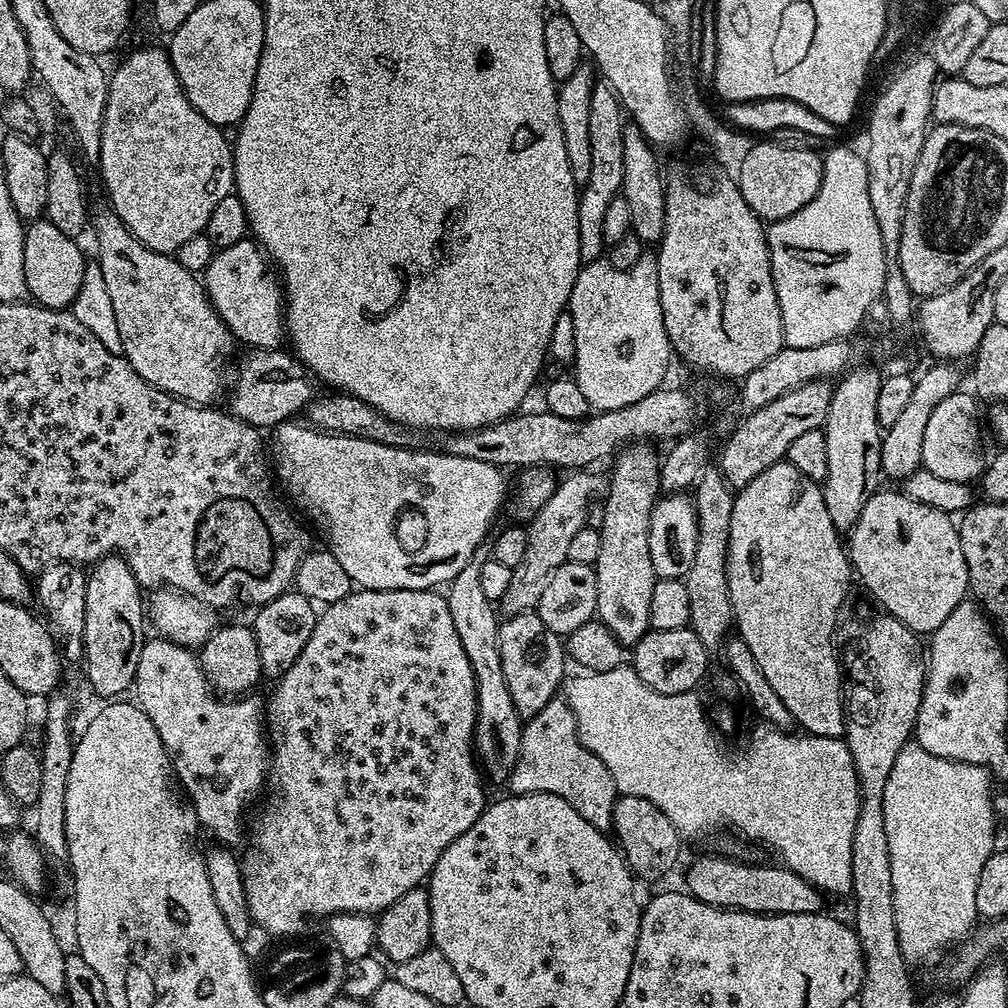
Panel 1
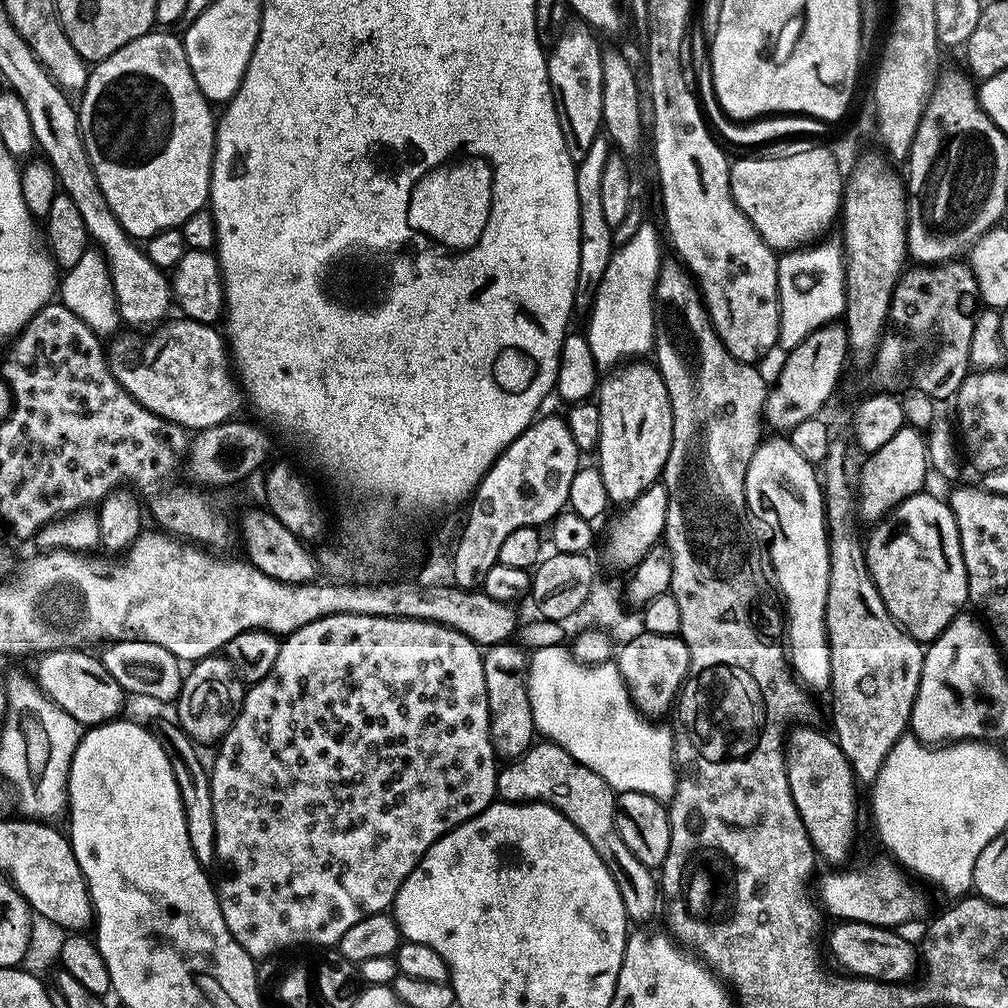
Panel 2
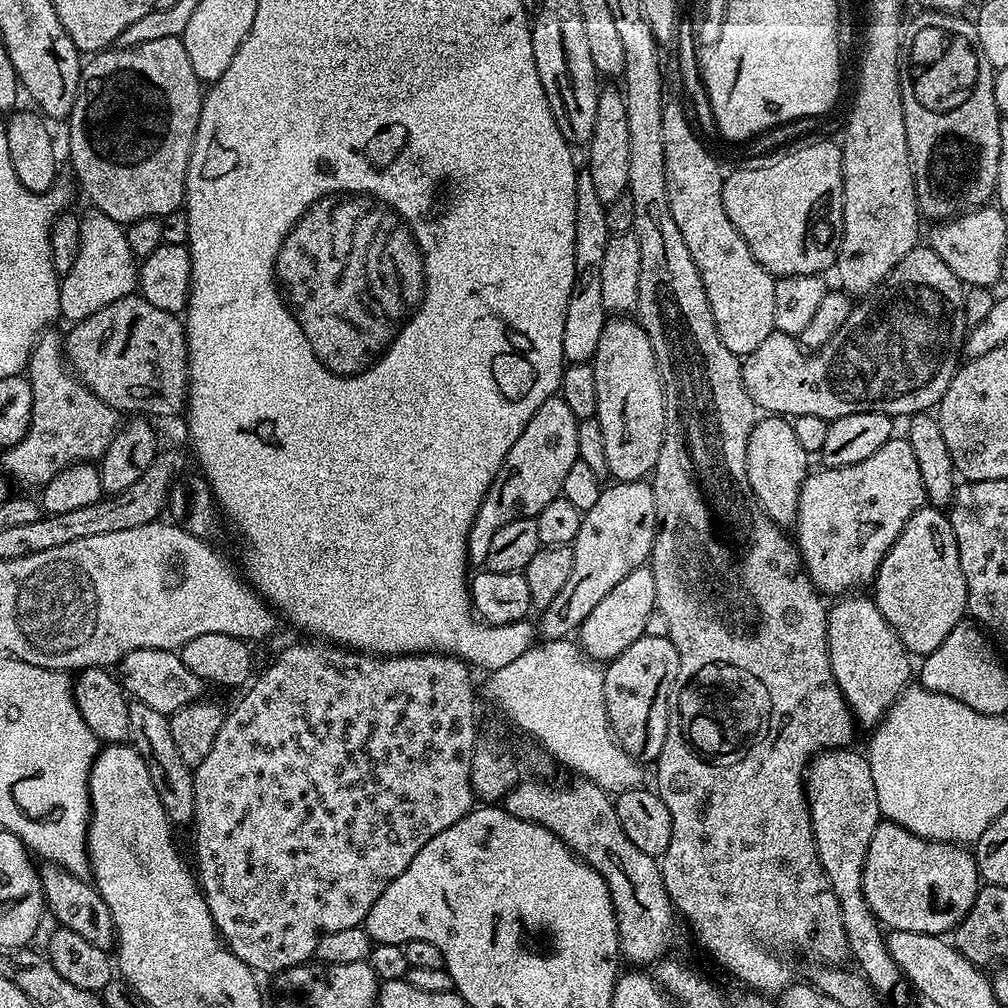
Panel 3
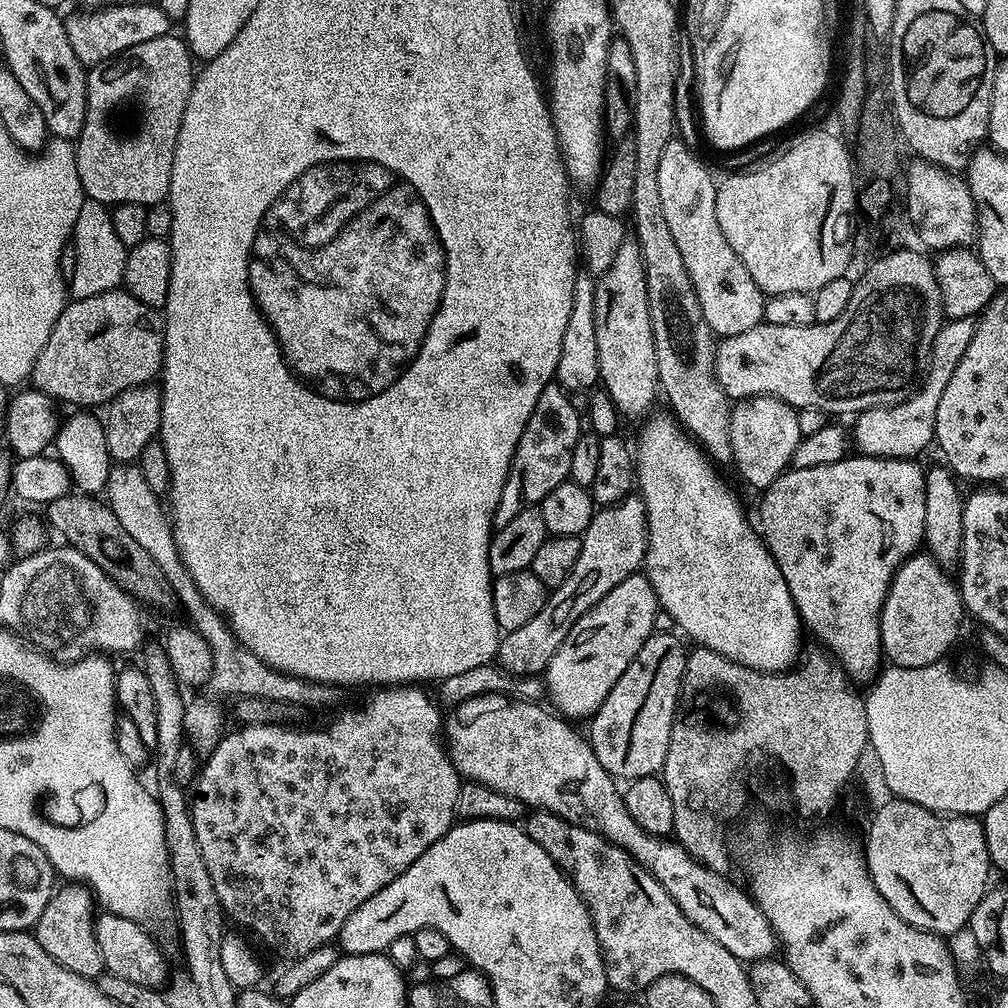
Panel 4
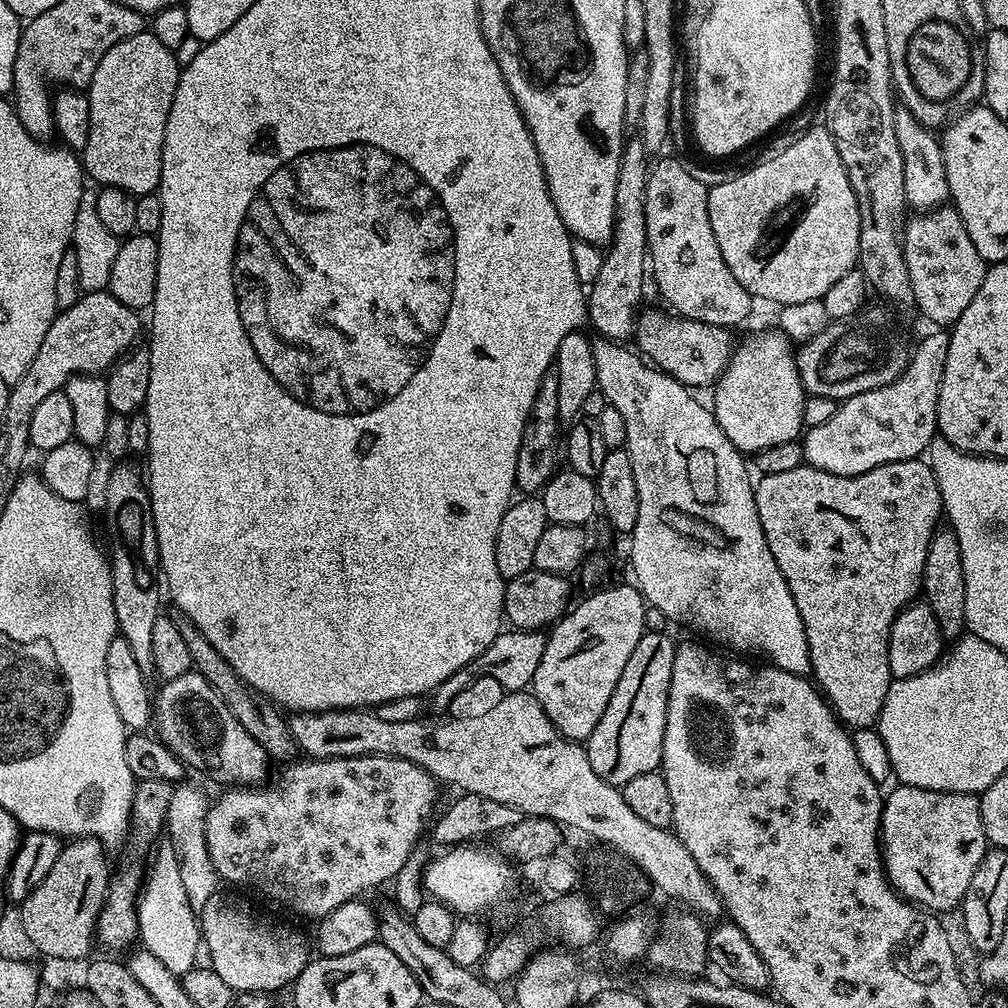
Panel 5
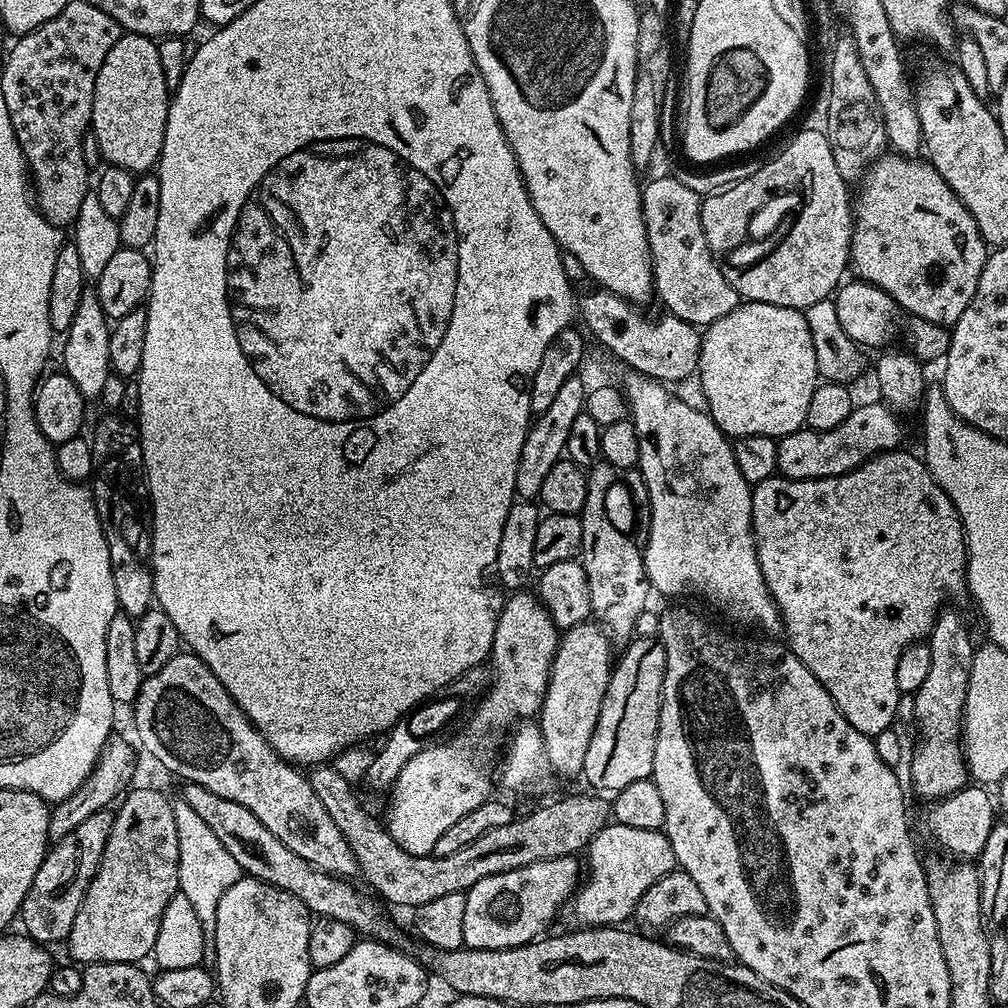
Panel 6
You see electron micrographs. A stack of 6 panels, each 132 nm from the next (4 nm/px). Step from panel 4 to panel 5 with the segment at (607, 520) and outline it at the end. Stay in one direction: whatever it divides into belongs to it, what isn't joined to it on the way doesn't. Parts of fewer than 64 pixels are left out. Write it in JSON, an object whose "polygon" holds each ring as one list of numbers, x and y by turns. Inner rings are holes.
{"polygon":[[536,630,501,632,478,659,472,660,466,667,456,671,450,678,432,690,430,699,432,699,433,708,438,712,445,713,449,709,451,700,460,691,466,689,472,680,484,675,496,679,506,692,523,691,531,683,534,670,538,668,538,662,541,661,542,654,545,652,545,642,545,635]]}

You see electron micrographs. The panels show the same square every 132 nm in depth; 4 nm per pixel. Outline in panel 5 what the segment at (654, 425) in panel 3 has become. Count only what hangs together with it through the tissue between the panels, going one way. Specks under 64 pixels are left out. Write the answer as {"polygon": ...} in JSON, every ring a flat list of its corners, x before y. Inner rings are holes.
{"polygon":[[639,138,629,139,624,146,624,153,620,155,620,169,618,170,618,182,614,194,614,206,616,207,616,225,612,230,610,245,607,247,602,270,598,270,598,278,590,286,586,296,586,316,592,319,592,324,608,340,612,342,624,342,627,336,633,335,638,317,638,309,641,307,640,299,644,296,644,276,646,280,646,257,648,256,648,235,646,234,646,186,650,171,650,153,643,140]]}

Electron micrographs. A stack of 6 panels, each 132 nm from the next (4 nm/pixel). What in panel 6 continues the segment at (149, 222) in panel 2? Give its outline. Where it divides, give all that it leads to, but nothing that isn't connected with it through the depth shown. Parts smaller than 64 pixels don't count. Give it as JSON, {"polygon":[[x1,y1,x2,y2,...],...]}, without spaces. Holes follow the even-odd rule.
{"polygon":[[125,31,110,46,94,82,90,132,111,167,144,174,157,167,168,121,170,89,162,70,160,44,151,36]]}

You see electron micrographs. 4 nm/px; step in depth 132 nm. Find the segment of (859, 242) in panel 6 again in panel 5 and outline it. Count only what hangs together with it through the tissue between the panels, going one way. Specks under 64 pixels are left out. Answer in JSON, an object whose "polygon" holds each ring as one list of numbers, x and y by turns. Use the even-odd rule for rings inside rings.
{"polygon":[[941,206,927,214,913,216,916,217,903,225,902,243,919,315,933,320,936,323,933,325,951,326,962,310,974,302,974,294,978,294,984,281,986,262,978,250,974,250,974,242,970,242,970,234,966,234,966,226,955,207]]}

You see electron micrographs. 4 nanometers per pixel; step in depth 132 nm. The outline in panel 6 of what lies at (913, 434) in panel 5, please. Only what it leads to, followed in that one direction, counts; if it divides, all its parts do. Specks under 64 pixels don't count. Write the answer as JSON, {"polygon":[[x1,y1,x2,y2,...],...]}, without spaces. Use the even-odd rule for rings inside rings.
{"polygon":[[875,403,864,404,861,408,860,405,853,407,850,418,846,418,842,426,834,426,834,430,816,432,805,426,789,436,779,437,776,445,776,467,779,475,788,480,817,480,827,476,841,476,866,463,871,456,899,449,900,439,904,436,904,428,900,425,901,417,887,404]]}

